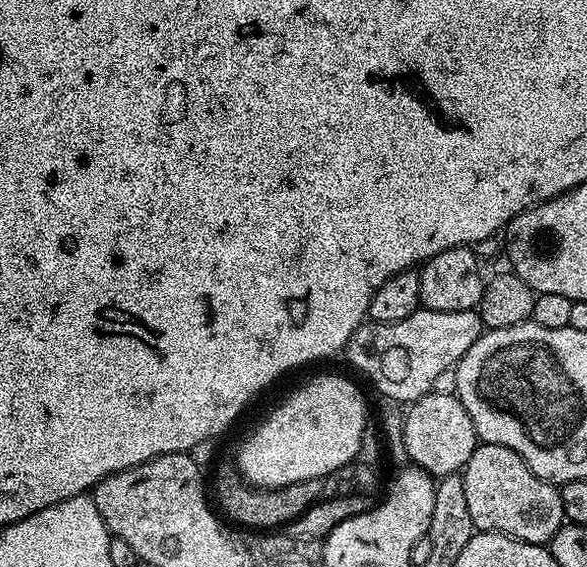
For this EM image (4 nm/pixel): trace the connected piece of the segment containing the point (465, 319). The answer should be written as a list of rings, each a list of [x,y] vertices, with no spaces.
[[[421,306],[409,314],[409,318],[401,318],[401,322],[360,324],[349,338],[345,357],[375,383],[381,395],[391,400],[414,402],[433,391],[439,376],[446,372],[448,375],[484,331],[478,311],[438,312]]]

